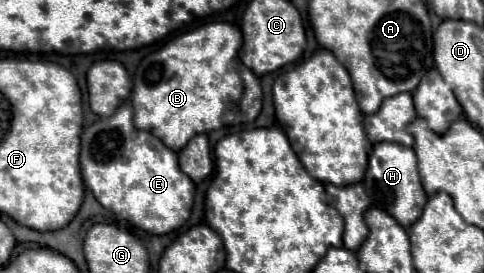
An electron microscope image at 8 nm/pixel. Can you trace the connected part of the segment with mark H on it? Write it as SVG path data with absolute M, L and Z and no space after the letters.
M395 142L375 144L373 154L369 158L369 168L363 178L363 186L367 188L371 204L379 210L385 210L403 228L409 228L411 224L415 224L415 220L419 220L427 204L427 194L423 190L419 170L417 170L417 156L413 148L407 148L403 144L395 144Z

